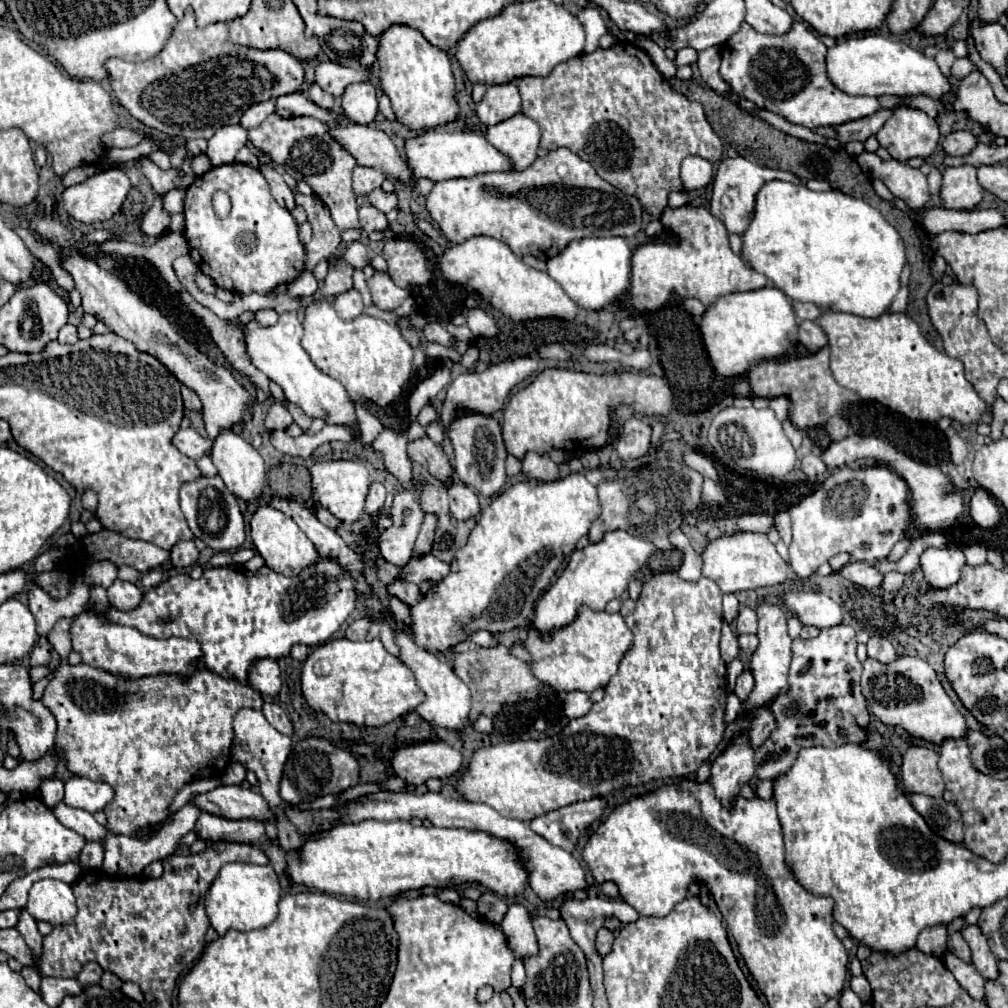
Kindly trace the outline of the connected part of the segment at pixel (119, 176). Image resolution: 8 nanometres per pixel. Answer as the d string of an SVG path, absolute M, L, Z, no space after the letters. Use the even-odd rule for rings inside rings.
M108 168L90 176L78 186L64 190L62 200L66 212L78 222L104 222L110 220L132 190L132 182L120 168Z

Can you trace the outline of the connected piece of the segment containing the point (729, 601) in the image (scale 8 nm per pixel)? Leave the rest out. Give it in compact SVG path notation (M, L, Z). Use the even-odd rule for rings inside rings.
M728 594L724 596L724 620L732 624L736 616L738 616L738 600L734 594Z

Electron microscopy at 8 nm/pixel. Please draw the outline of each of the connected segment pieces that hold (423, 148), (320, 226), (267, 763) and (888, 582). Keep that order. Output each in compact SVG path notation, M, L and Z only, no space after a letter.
M466 91L456 94L461 110L466 114L448 124L438 126L422 136L406 140L406 156L408 164L414 168L416 178L430 178L434 182L438 180L448 180L448 178L472 178L476 174L486 174L486 172L512 172L512 160L498 152L484 136L474 134L474 132L462 132L463 127L467 126L468 117L476 117L471 113L472 97Z
M296 194L296 204L300 204L306 214L308 222L312 224L312 240L306 244L306 262L304 268L310 272L322 258L332 258L342 244L342 230L336 228L328 208L316 196L302 196Z
M242 708L236 718L234 718L234 740L232 740L232 748L230 748L232 760L242 764L246 770L252 770L258 780L260 780L260 792L264 796L264 800L270 806L270 812L274 816L276 828L278 828L278 840L280 840L280 848L284 852L290 850L298 850L302 846L302 836L296 830L296 826L288 820L286 812L284 812L284 800L280 800L280 776L286 764L286 758L290 754L290 738L280 734L276 728L272 728L268 724L268 720L264 718L262 710L254 710L254 708Z
M890 572L890 574L886 574L886 576L884 576L884 580L882 580L882 588L884 588L886 592L896 592L896 590L900 590L900 588L902 588L904 578L906 578L906 574Z

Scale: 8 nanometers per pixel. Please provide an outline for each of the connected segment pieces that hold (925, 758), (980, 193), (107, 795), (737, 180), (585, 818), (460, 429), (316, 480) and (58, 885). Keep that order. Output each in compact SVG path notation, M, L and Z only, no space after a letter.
M910 746L902 760L902 782L912 794L926 794L932 798L942 798L944 780L936 766L938 754L924 746Z
M946 166L942 172L940 206L946 210L970 212L984 198L984 190L976 180L974 166Z
M80 776L70 778L64 786L66 786L64 802L72 808L80 808L90 814L104 810L112 802L112 796L114 796L110 784L94 782Z
M726 158L720 162L716 178L714 178L714 192L712 192L712 200L710 200L710 210L716 218L720 218L730 234L738 234L744 236L744 232L748 230L748 224L752 222L754 216L754 208L756 208L756 192L770 180L780 180L782 176L788 176L790 182L802 184L794 174L784 172L784 170L772 170L772 168L764 168L758 164L752 164L746 158Z
M592 798L586 802L576 802L544 816L536 816L530 820L530 828L546 838L550 844L564 848L568 852L574 850L578 836L604 812L604 800Z
M464 414L456 418L450 428L448 428L448 438L454 446L454 472L456 476L470 488L474 488L480 496L492 498L496 496L504 484L506 484L506 472L504 472L504 462L506 462L506 448L502 442L502 432L500 424L492 416L478 416L478 414Z
M324 460L314 462L310 466L312 476L312 492L316 496L316 502L330 510L338 520L352 524L364 514L364 498L370 488L370 476L362 462L352 460Z
M38 880L30 888L26 910L36 920L50 922L52 926L72 922L76 914L76 898L72 886L60 880Z

